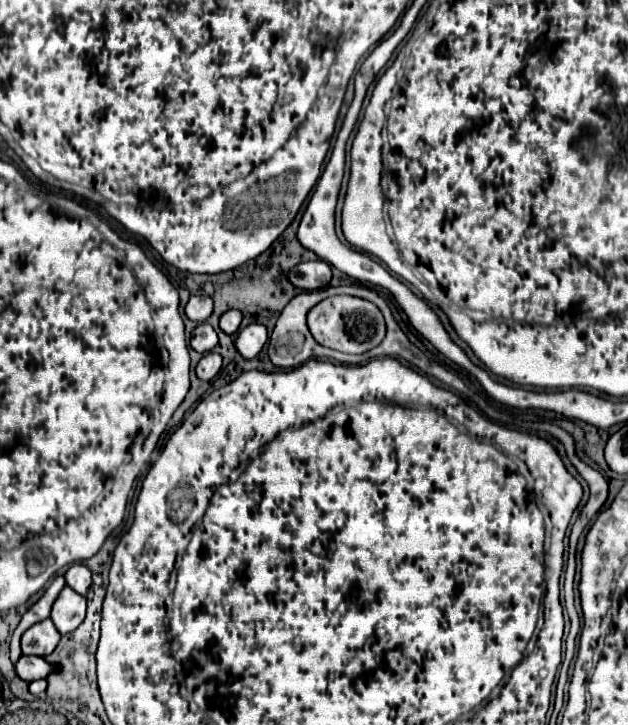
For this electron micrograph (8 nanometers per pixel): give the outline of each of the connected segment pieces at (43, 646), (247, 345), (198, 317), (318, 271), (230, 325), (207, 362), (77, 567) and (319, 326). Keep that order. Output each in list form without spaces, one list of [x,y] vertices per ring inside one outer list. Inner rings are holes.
[[[47,618],[43,622],[33,624],[21,638],[21,650],[23,654],[33,654],[33,656],[47,656],[55,650],[61,634],[53,626],[53,622]]]
[[[263,324],[245,326],[235,340],[235,348],[243,358],[255,358],[267,342],[267,328]]]
[[[191,296],[185,306],[185,316],[193,322],[205,322],[213,312],[213,300],[209,296]]]
[[[323,260],[315,262],[299,262],[287,272],[289,282],[301,290],[319,290],[325,288],[331,280],[331,268]]]
[[[227,310],[221,320],[219,320],[219,328],[225,332],[225,334],[235,334],[239,330],[239,324],[241,324],[241,312],[239,310]]]
[[[209,352],[209,354],[203,354],[203,358],[199,360],[197,368],[195,368],[195,374],[199,380],[211,380],[217,376],[217,372],[221,370],[221,356],[215,354],[215,352]]]
[[[73,564],[67,572],[65,572],[65,582],[69,588],[73,588],[77,594],[87,594],[89,586],[91,586],[91,570],[83,564]]]
[[[331,296],[321,300],[309,310],[307,324],[309,324],[311,336],[317,338],[317,344],[339,352],[347,352],[347,354],[369,352],[385,336],[385,320],[379,308],[367,300],[353,298],[353,296]]]

